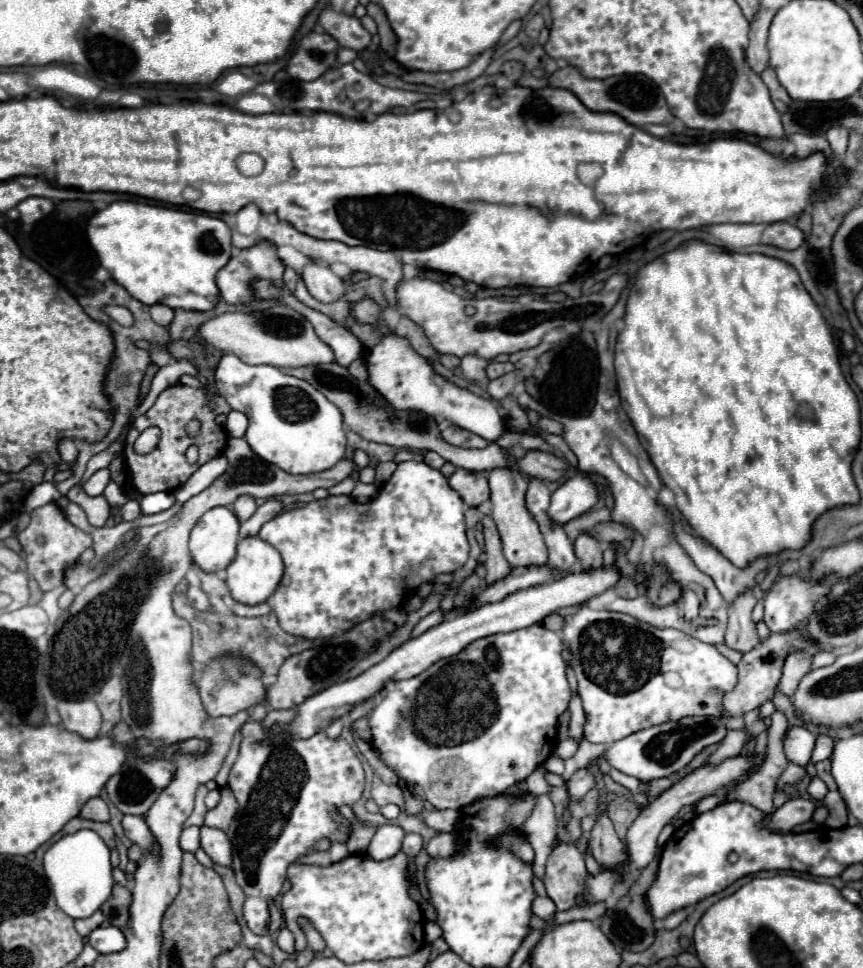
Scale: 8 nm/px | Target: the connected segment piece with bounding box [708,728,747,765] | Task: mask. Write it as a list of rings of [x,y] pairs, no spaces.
[[[745,728],[741,730],[729,731],[728,735],[724,737],[724,743],[708,757],[708,763],[720,763],[728,757],[734,757],[738,755],[742,749],[744,749],[744,739],[746,739],[747,731]]]

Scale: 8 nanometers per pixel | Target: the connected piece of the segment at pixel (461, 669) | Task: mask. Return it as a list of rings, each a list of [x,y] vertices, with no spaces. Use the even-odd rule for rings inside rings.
[[[538,623],[530,625],[526,629],[518,629],[518,631],[478,639],[478,641],[470,643],[466,649],[462,649],[458,655],[434,663],[430,669],[422,671],[420,675],[394,683],[394,691],[388,693],[382,699],[382,703],[368,717],[370,729],[372,729],[372,747],[378,751],[382,761],[396,771],[398,777],[402,777],[408,783],[420,785],[424,789],[426,799],[434,805],[434,809],[460,809],[464,805],[470,805],[476,799],[504,793],[508,787],[526,781],[528,775],[552,755],[552,747],[556,747],[556,743],[554,743],[556,741],[556,729],[554,727],[558,723],[558,717],[568,709],[568,701],[570,701],[570,685],[566,681],[566,663],[564,663],[560,653],[562,653],[562,639],[558,637],[558,633],[548,631],[546,627],[542,627]],[[488,647],[494,647],[498,651],[500,667],[490,669],[486,665],[486,649]],[[412,721],[460,721],[460,725],[412,725]]]

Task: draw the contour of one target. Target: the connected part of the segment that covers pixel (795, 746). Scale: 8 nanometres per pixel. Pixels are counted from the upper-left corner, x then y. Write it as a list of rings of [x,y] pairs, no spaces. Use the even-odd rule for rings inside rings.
[[[790,727],[784,737],[784,753],[794,765],[808,765],[816,745],[816,735],[806,727]]]

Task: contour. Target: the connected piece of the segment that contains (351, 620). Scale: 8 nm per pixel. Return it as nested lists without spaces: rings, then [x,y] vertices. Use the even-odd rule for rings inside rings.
[[[404,461],[404,463],[398,463],[398,467],[392,473],[392,477],[380,487],[378,497],[368,501],[368,503],[356,503],[352,497],[346,497],[346,495],[340,495],[340,497],[332,497],[330,495],[330,497],[326,497],[322,501],[312,501],[312,503],[306,503],[306,505],[296,507],[292,511],[284,511],[284,513],[276,515],[272,521],[262,525],[258,537],[268,541],[270,545],[274,545],[280,551],[282,559],[284,559],[284,577],[282,577],[282,581],[278,585],[278,589],[272,595],[270,607],[276,613],[276,617],[280,621],[280,627],[286,633],[292,633],[292,635],[304,637],[304,639],[332,637],[338,629],[348,631],[356,623],[362,623],[364,619],[368,619],[374,613],[380,613],[384,609],[392,609],[392,607],[400,607],[400,603],[404,605],[408,595],[414,593],[420,583],[424,583],[424,581],[432,583],[434,575],[438,575],[438,573],[452,573],[452,571],[460,569],[466,563],[468,551],[470,551],[468,539],[466,539],[466,525],[464,525],[464,503],[462,503],[460,495],[448,487],[446,477],[438,469],[432,469],[424,461]]]

